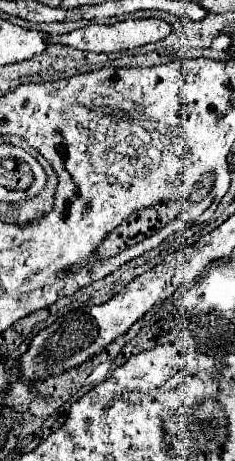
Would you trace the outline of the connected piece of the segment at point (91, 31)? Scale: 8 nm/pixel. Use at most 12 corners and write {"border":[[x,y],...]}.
{"border":[[161,19],[89,25],[47,43],[117,53],[165,39]]}

